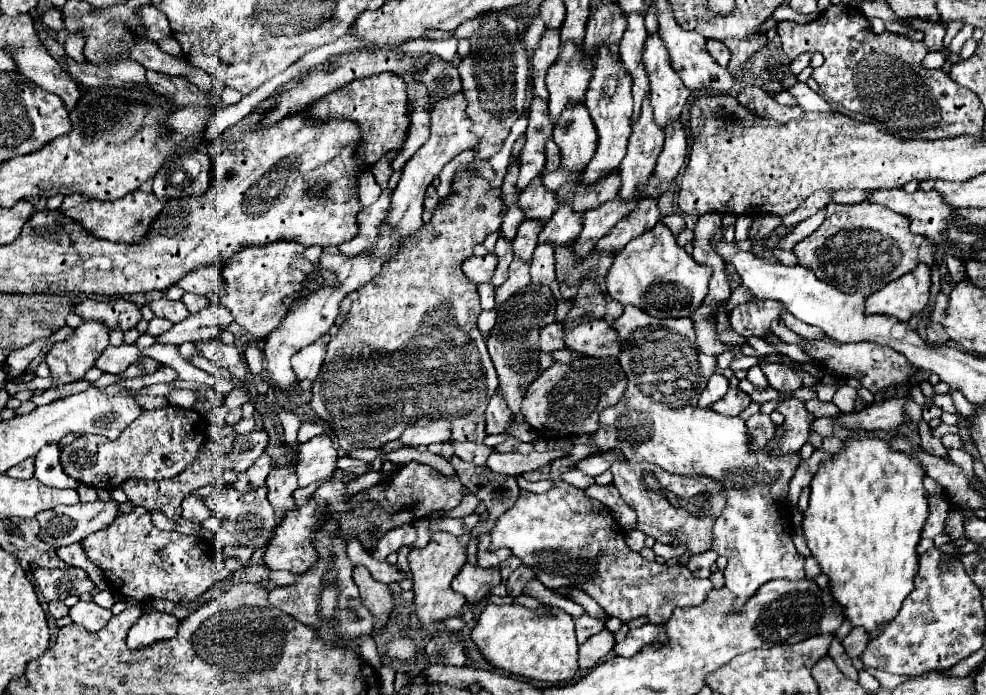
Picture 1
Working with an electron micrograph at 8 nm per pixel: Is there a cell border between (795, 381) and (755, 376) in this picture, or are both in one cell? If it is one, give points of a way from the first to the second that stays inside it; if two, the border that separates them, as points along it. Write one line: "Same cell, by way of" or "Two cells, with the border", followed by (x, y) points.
Two cells, with the border (759, 365), (762, 371), (765, 373), (765, 376), (767, 376), (767, 380), (769, 380), (770, 385)

